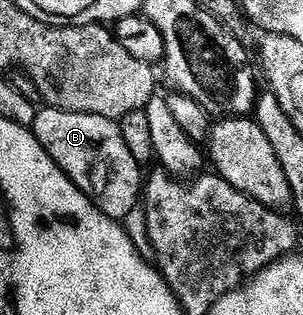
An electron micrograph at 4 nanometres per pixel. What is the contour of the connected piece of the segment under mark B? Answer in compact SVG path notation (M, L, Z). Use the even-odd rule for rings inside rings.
M46 106L39 111L32 131L54 165L101 212L122 222L130 211L139 207L138 196L140 200L144 192L144 168L128 151L119 121Z

